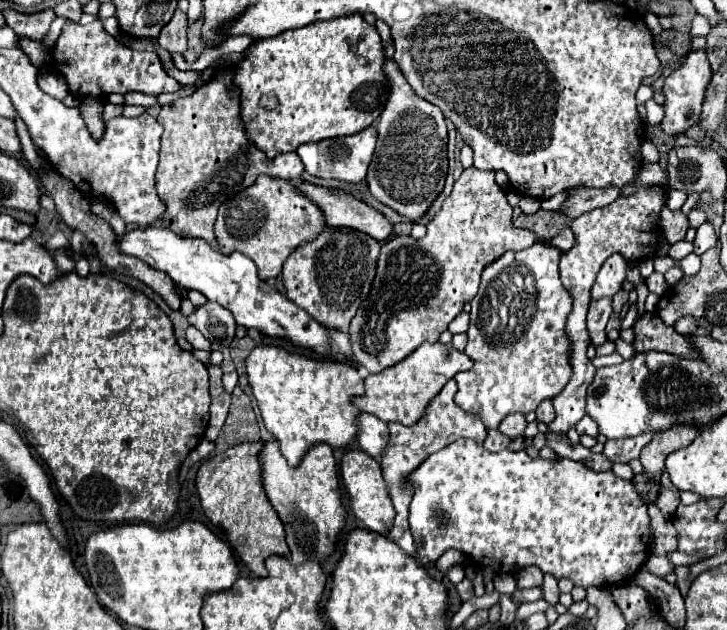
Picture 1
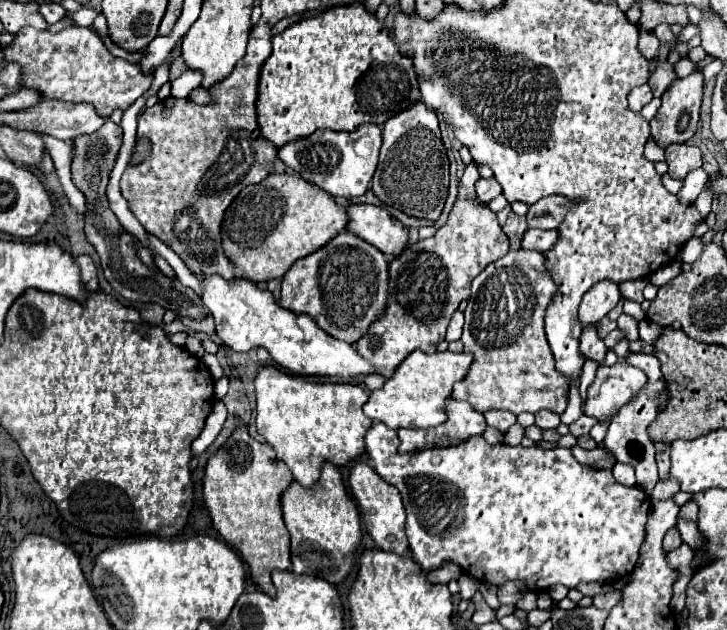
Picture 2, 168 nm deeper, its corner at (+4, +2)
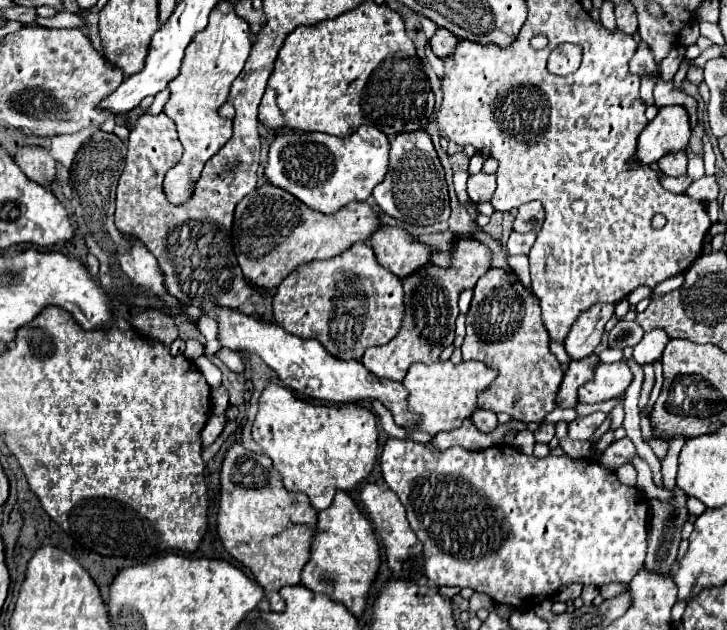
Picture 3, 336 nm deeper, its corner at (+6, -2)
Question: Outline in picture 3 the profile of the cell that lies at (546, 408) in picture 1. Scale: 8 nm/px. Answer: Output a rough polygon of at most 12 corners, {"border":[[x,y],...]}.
{"border":[[540,424],[536,442],[548,444],[554,438],[554,424]]}

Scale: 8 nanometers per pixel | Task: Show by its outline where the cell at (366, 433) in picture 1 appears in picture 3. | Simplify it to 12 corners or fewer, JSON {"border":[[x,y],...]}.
{"border":[[388,438],[436,586],[630,582],[648,498],[596,460]]}

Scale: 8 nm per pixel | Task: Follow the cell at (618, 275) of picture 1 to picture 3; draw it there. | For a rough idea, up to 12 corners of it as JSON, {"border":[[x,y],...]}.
{"border":[[614,306],[580,314],[564,340],[572,360],[594,352]]}

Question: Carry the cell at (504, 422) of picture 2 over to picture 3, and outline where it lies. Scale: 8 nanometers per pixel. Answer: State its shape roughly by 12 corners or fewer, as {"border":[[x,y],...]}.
{"border":[[476,410],[472,422],[480,432],[492,432],[498,426],[496,414]]}

